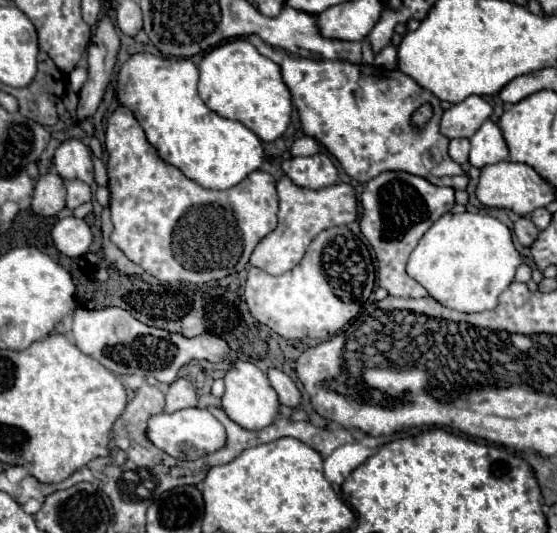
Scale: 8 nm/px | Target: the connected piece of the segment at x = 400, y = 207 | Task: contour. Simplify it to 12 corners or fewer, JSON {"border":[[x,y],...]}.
{"border":[[383,172],[361,194],[361,232],[379,286],[397,298],[427,290],[407,272],[421,236],[455,190]]}

